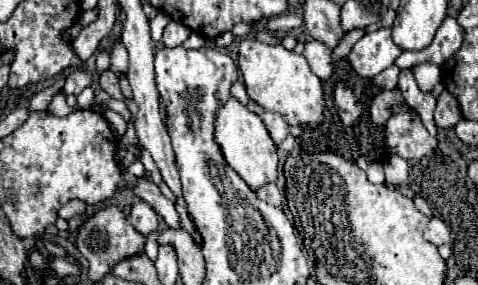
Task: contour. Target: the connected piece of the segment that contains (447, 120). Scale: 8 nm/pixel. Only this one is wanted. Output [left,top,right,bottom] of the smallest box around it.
[435,90,461,128]

